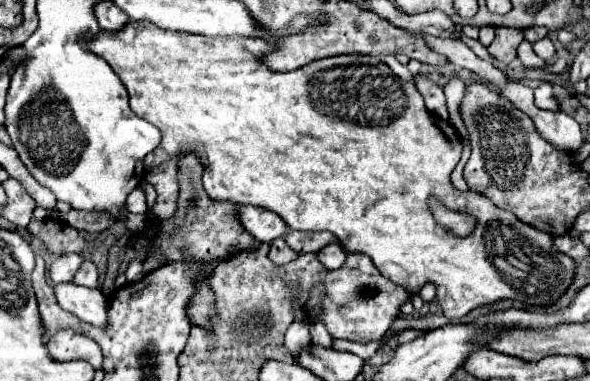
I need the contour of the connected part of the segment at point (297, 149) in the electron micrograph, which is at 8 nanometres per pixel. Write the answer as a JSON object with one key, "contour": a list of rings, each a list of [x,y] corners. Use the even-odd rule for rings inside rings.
{"contour":[[[128,22],[126,26],[122,26],[120,30],[100,30],[94,38],[90,38],[90,42],[86,40],[86,46],[90,46],[90,50],[96,56],[102,56],[112,70],[120,76],[120,80],[124,82],[128,94],[130,94],[130,108],[144,120],[152,122],[154,126],[160,128],[162,132],[162,142],[160,146],[150,152],[146,156],[146,180],[156,188],[158,192],[158,200],[156,206],[152,208],[152,216],[156,222],[164,222],[170,220],[176,212],[176,200],[178,200],[178,162],[184,154],[194,152],[200,160],[200,164],[204,166],[204,174],[202,174],[202,182],[204,182],[204,190],[208,192],[210,198],[214,200],[230,200],[234,204],[250,204],[250,206],[262,206],[266,210],[276,212],[280,218],[284,218],[284,222],[292,228],[292,230],[328,230],[332,232],[340,244],[348,250],[348,252],[360,252],[372,258],[372,262],[376,264],[376,268],[394,284],[402,286],[408,294],[416,294],[424,284],[434,284],[436,286],[436,296],[438,302],[442,304],[442,312],[448,320],[458,320],[464,314],[468,314],[470,310],[494,302],[494,300],[502,300],[502,298],[510,298],[510,300],[520,300],[526,304],[536,304],[536,306],[544,306],[544,304],[552,304],[572,282],[574,278],[574,260],[566,258],[564,254],[560,254],[558,250],[552,248],[552,236],[542,234],[540,230],[534,230],[534,226],[526,226],[524,222],[518,222],[518,218],[514,218],[514,214],[498,208],[496,204],[492,204],[490,198],[486,198],[480,192],[460,192],[452,186],[450,182],[450,174],[456,168],[456,164],[460,162],[462,156],[462,142],[458,132],[442,120],[442,130],[436,126],[432,114],[426,110],[424,100],[420,96],[420,92],[416,90],[414,84],[406,82],[406,94],[404,94],[404,82],[394,76],[394,72],[378,58],[372,56],[360,56],[360,54],[346,54],[346,56],[334,56],[334,58],[326,58],[326,60],[316,60],[310,62],[302,68],[296,68],[292,72],[272,72],[266,66],[260,64],[260,58],[270,52],[270,46],[262,40],[262,38],[246,38],[246,36],[234,36],[234,38],[206,38],[206,36],[196,36],[196,34],[188,34],[188,32],[174,32],[174,30],[162,30],[158,26],[154,26],[152,22]],[[434,194],[438,196],[448,208],[452,210],[466,210],[470,214],[476,216],[478,224],[474,228],[474,234],[466,236],[466,238],[456,238],[452,234],[448,234],[442,226],[436,224],[436,220],[432,218],[432,212],[428,208],[428,196]],[[490,226],[490,260],[488,260],[488,248],[486,248],[486,232]]]}

